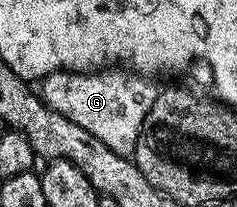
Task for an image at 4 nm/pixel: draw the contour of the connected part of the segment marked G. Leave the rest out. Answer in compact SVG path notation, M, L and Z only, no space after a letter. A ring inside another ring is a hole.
M132 70L100 72L53 72L39 84L41 101L51 110L63 114L75 126L83 126L87 134L99 138L103 146L115 150L117 156L132 157L143 122L159 91L152 79Z

